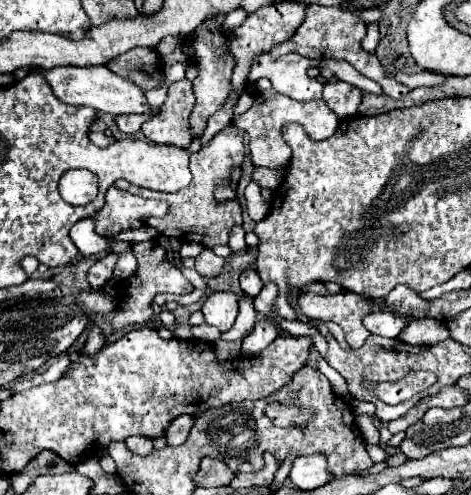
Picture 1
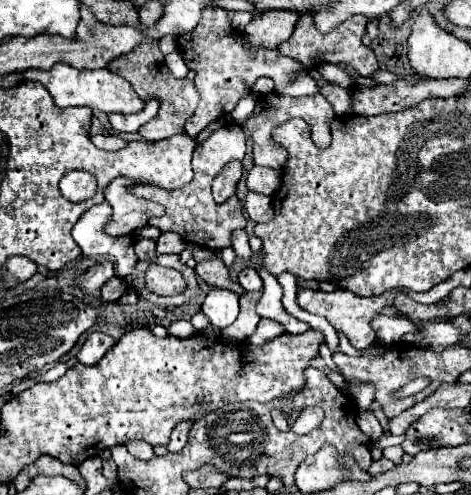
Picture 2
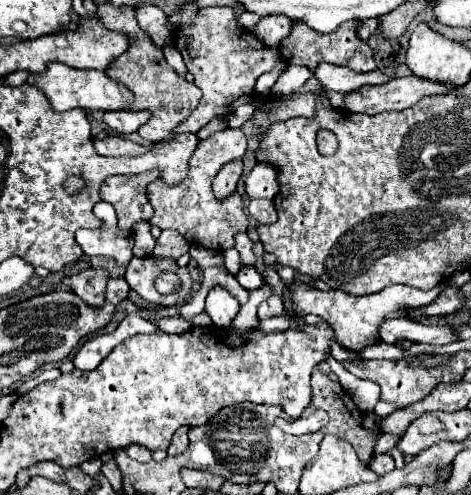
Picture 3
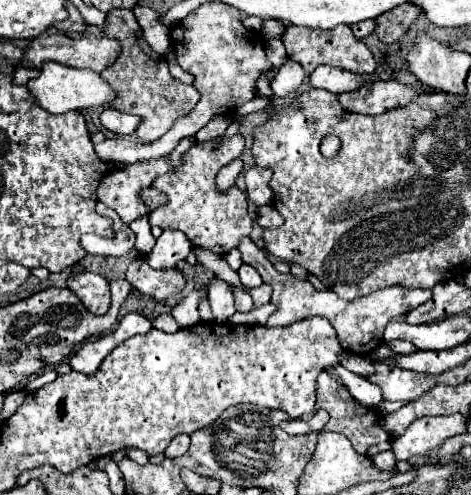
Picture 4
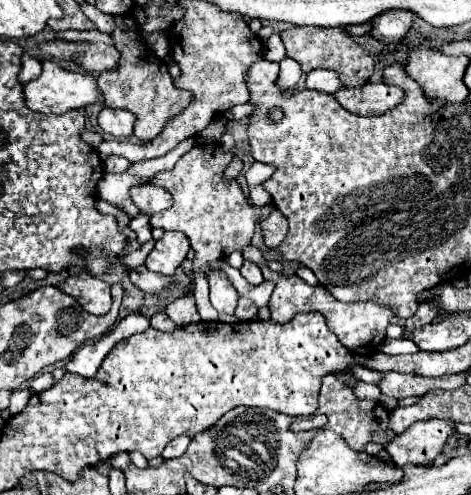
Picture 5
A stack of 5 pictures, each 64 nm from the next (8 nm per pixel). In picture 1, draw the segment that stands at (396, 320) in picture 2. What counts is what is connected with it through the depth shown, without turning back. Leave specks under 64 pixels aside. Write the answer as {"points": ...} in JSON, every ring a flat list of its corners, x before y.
{"points":[[370,312,368,316,364,316,364,326,378,336,386,336,386,338,398,338,400,330,406,326,404,318,392,314,392,312]]}

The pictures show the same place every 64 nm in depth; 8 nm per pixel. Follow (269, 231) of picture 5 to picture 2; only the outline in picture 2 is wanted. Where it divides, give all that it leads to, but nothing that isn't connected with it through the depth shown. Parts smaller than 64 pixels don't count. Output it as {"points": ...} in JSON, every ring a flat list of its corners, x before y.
{"points":[[248,190,248,194,246,194,244,208,246,208,248,216,254,222,268,222,274,216,272,198,270,196,264,196,264,194,258,194,258,192,252,192,252,190]]}

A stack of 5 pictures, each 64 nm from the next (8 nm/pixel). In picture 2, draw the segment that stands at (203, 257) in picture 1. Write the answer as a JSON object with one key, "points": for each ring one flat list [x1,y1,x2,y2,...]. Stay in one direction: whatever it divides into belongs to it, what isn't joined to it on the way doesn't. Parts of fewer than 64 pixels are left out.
{"points":[[210,256,208,260,202,260,196,264,196,274,208,282,208,284,214,284,214,286,224,286,224,288,230,288,234,290,236,294,244,294,244,290,240,288,240,284,230,284,230,276,228,276,228,270,224,266,224,262,218,258,218,256]]}

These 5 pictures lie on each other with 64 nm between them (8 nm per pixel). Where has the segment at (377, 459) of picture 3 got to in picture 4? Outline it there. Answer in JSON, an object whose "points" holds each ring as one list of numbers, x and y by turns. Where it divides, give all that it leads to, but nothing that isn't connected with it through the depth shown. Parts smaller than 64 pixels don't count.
{"points":[[391,450,378,453,372,457,372,460,381,470,393,471,396,467,396,458]]}

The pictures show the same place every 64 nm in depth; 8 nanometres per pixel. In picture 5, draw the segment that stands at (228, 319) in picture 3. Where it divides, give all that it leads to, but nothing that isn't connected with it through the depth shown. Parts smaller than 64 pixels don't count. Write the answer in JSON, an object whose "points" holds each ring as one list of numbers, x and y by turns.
{"points":[[212,270,208,274,208,282,210,282,210,302,212,302,212,306,220,314,234,314,238,292,232,286,232,282,220,270]]}

